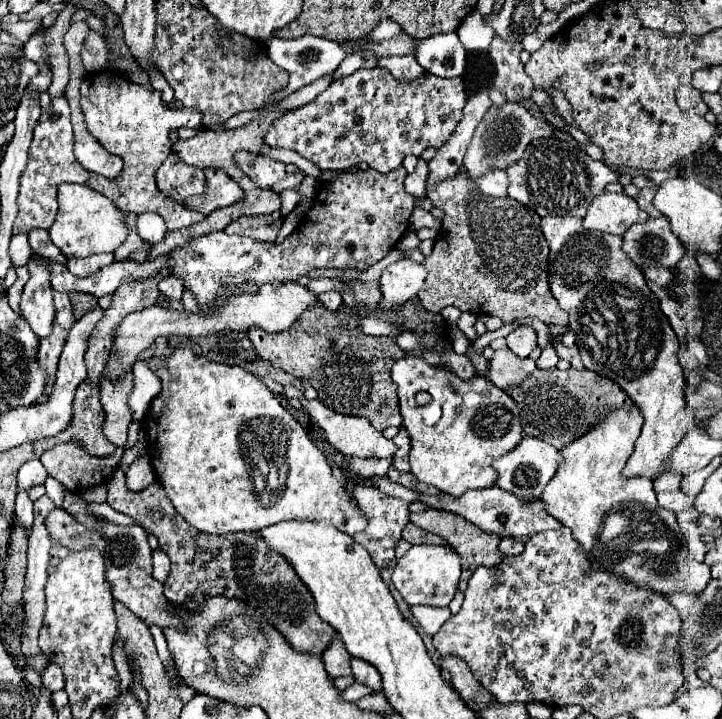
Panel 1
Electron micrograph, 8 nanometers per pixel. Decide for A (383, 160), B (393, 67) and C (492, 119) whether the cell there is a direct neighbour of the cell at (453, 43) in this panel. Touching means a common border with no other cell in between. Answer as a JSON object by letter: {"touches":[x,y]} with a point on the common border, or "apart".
{"A":{"touches":[441,76]},"B":{"touches":[418,63]},"C":"apart"}

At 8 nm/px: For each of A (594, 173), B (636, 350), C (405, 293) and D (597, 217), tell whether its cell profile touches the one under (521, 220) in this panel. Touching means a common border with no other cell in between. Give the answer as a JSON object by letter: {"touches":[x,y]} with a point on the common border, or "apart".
{"A":{"touches":[525,205]},"B":{"touches":[547,273]},"C":{"touches":[424,279]},"D":"apart"}

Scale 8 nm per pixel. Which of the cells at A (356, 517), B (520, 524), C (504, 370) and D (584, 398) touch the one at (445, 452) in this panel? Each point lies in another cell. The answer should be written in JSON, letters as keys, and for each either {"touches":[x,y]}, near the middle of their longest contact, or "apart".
{"A":"apart","B":{"touches":[467,490]},"C":{"touches":[496,385]},"D":{"touches":[519,413]}}

